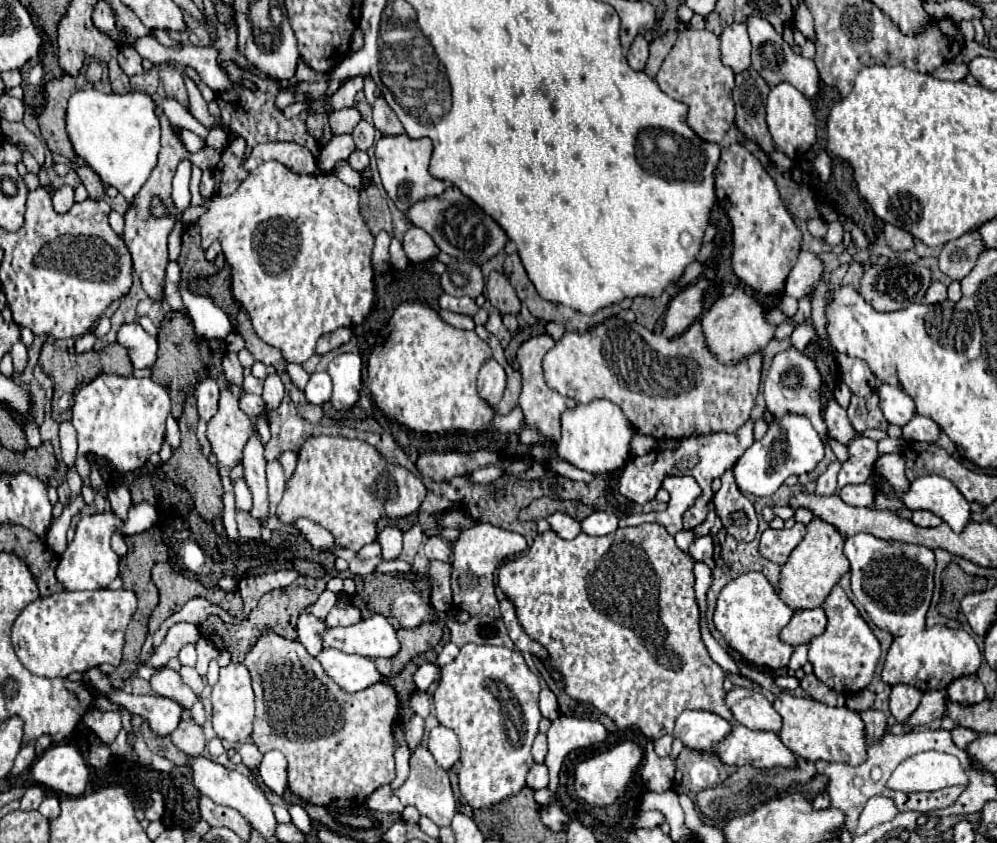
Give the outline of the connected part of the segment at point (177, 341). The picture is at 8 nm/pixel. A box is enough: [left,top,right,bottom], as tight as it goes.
[152,312,226,418]

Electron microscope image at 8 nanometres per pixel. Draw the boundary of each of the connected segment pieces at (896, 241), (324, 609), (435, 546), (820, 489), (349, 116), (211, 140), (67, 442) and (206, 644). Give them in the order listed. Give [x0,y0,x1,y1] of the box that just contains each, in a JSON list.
[[884,224,914,252],[304,590,338,622],[424,536,452,562],[816,462,840,496],[330,108,360,136],[206,128,226,152],[60,422,76,466],[196,638,219,677]]

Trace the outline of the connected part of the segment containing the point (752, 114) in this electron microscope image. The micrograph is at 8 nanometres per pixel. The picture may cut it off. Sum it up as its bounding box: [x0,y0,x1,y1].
[734,68,774,154]

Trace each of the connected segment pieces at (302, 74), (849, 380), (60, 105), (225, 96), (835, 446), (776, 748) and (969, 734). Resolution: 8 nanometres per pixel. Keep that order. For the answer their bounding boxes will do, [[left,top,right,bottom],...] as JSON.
[[296,60,322,80],[836,354,876,396],[38,72,90,160],[216,64,320,156],[764,348,848,462],[714,726,796,768],[952,726,978,748]]

